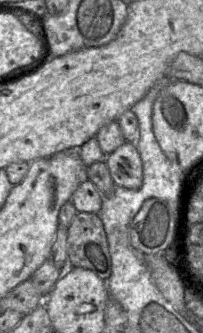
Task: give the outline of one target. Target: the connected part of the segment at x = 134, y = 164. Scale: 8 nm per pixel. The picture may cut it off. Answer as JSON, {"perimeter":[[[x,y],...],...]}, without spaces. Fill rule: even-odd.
{"perimeter":[[[126,141],[106,156],[105,163],[116,186],[137,190],[143,182],[143,166],[135,144]]]}

